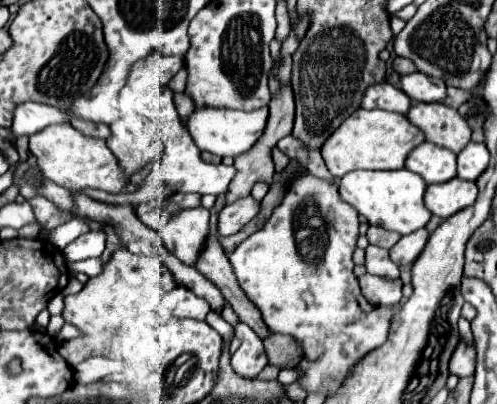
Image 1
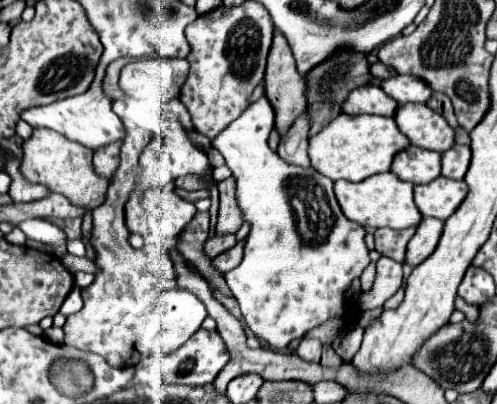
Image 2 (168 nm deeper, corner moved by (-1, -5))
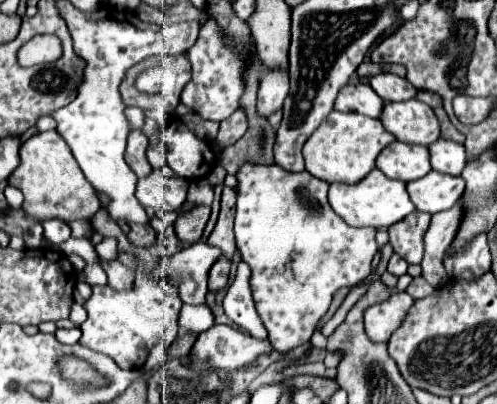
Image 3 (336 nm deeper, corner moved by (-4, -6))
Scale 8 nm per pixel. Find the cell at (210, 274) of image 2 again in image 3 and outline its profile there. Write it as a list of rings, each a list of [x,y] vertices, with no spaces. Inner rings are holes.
[[[195,206],[189,212],[179,214],[179,218],[175,220],[177,238],[187,242],[187,244],[199,242],[201,234],[203,234],[203,228],[209,220],[209,212],[211,212],[209,206]]]

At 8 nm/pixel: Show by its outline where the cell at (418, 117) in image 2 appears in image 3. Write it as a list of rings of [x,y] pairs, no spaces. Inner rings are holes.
[[[415,98],[385,104],[379,120],[387,132],[405,144],[429,146],[439,138],[439,122],[433,110]]]

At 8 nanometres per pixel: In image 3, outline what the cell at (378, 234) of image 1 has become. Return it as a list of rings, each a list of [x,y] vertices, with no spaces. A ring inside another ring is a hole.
[[[413,212],[389,228],[389,242],[393,250],[409,264],[419,264],[423,258],[423,236],[429,228],[429,222],[429,214]]]

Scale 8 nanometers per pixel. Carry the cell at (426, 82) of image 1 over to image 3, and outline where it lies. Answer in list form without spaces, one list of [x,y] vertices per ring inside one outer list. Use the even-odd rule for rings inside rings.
[[[381,72],[377,76],[371,76],[369,84],[385,102],[401,102],[401,100],[415,98],[417,94],[417,88],[409,80],[393,72]]]

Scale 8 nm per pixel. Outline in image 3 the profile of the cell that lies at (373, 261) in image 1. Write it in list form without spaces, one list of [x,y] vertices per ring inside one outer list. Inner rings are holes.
[[[393,254],[393,256],[391,256],[391,260],[389,260],[387,270],[389,270],[391,274],[395,274],[395,276],[401,276],[401,274],[405,274],[405,272],[407,272],[407,266],[409,266],[409,264],[407,264],[401,256]]]

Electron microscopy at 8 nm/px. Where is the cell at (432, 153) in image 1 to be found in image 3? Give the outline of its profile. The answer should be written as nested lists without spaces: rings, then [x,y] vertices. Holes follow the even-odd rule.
[[[393,142],[375,160],[375,166],[389,178],[411,182],[425,176],[429,166],[429,150],[425,146],[411,146]]]

